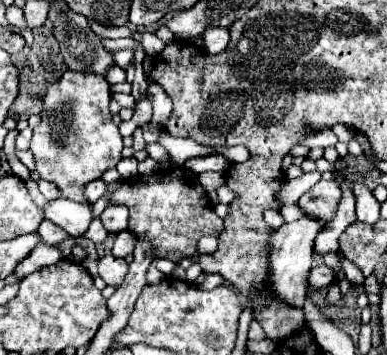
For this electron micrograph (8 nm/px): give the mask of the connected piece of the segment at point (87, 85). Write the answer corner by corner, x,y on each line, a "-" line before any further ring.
65,71
57,83
51,83
43,99
41,123
33,129
31,153
35,155
37,173
53,181
63,197
85,203
83,185
99,179
105,169
115,167
121,159
123,139
109,113
109,83
101,75

